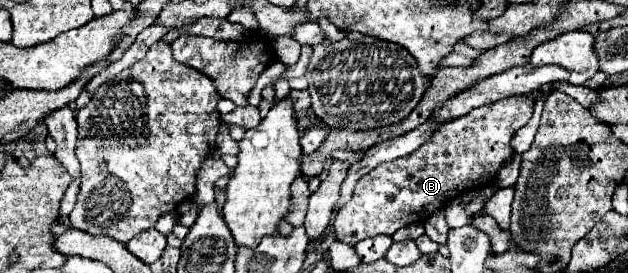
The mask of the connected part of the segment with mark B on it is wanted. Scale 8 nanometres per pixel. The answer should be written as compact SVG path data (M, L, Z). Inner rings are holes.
M532 94L510 96L490 106L474 108L470 114L458 120L444 122L444 126L440 126L430 140L414 150L414 154L378 164L358 180L352 200L338 210L332 224L336 238L354 246L370 236L392 236L406 224L424 222L430 214L444 208L450 198L456 198L470 188L490 184L494 178L498 178L500 168L514 154L510 142L516 130L528 124L532 112Z

